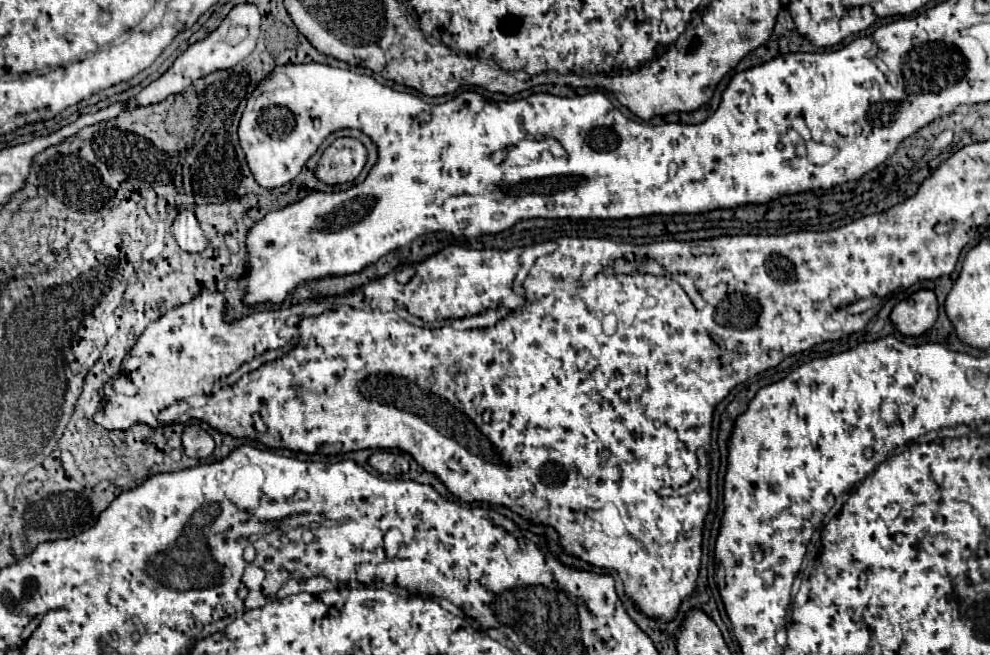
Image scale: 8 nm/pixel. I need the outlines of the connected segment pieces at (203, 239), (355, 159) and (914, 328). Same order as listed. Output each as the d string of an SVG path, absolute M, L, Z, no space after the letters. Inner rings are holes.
M187 208L179 210L179 214L173 220L173 236L181 250L205 250L209 244L209 238L205 236L201 222Z
M337 138L321 156L317 178L329 186L353 182L367 162L365 146L355 138Z
M919 290L893 308L891 322L905 336L921 336L935 324L937 316L939 304L935 292Z

